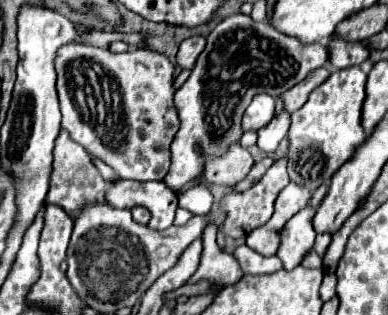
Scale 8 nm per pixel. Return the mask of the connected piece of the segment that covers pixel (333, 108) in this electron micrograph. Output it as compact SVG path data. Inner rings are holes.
M360 66L336 70L330 78L314 88L308 102L292 114L290 126L290 180L314 192L318 186L328 184L332 174L352 156L354 148L366 138L362 130L362 104L364 104L366 72Z

